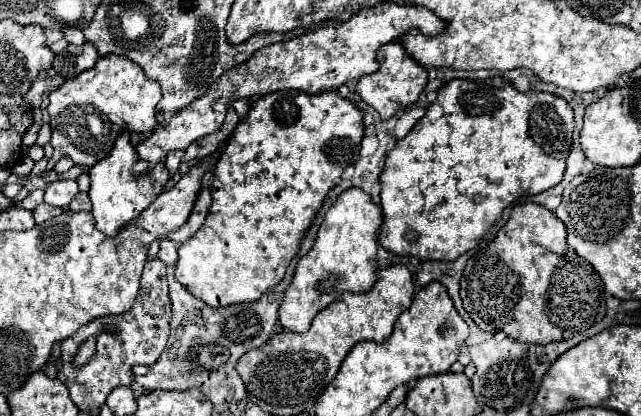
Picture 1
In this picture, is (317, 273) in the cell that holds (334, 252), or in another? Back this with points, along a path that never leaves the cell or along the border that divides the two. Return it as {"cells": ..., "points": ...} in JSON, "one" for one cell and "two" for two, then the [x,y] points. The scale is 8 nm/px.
{"cells":"one","points":[[320,260]]}

